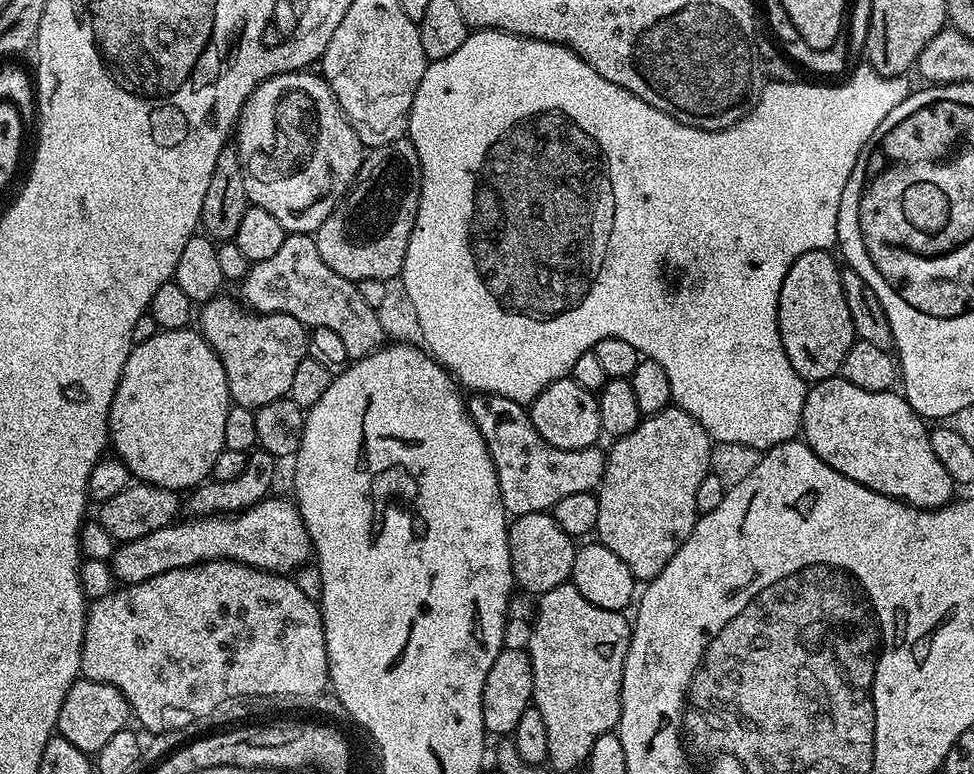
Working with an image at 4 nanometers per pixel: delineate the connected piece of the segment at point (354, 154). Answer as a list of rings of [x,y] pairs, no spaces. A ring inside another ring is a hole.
[[[280,70],[277,72],[277,76],[276,73],[269,75],[267,80],[260,81],[259,86],[253,88],[250,98],[244,104],[243,110],[240,111],[240,119],[236,122],[234,147],[240,156],[240,169],[244,171],[244,185],[246,186],[249,205],[267,210],[269,214],[274,214],[274,218],[278,218],[278,222],[282,222],[285,233],[315,234],[322,226],[322,222],[326,222],[329,214],[336,209],[336,205],[347,197],[354,181],[359,177],[360,167],[366,155],[366,147],[359,140],[351,122],[344,116],[335,95],[331,92],[330,86],[322,75],[312,70],[297,70],[295,72]]]

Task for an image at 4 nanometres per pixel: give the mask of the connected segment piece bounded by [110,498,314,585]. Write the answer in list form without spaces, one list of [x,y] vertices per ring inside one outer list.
[[[269,498],[250,506],[244,512],[187,519],[181,519],[179,522],[171,524],[169,528],[154,530],[154,534],[134,538],[125,544],[117,543],[116,553],[112,555],[110,561],[113,577],[123,585],[137,584],[146,582],[158,574],[166,574],[166,570],[189,568],[195,564],[205,564],[208,560],[237,560],[239,564],[248,564],[252,568],[259,568],[261,572],[292,574],[305,567],[314,556],[312,538],[304,525],[304,519],[300,516],[300,509],[291,499]]]

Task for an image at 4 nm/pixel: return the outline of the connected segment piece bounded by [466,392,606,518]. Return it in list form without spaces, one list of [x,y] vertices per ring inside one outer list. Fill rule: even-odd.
[[[477,392],[467,397],[466,403],[474,426],[478,426],[490,450],[490,458],[498,474],[498,490],[509,517],[548,512],[569,494],[596,492],[599,489],[606,467],[603,447],[562,450],[558,446],[550,446],[550,442],[546,442],[546,438],[542,438],[532,425],[529,409],[510,398]]]

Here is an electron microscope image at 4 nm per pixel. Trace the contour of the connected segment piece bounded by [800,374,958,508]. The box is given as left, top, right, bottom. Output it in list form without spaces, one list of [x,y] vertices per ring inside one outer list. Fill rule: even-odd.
[[[839,374],[831,376],[809,387],[800,426],[803,439],[831,468],[870,490],[878,490],[878,494],[886,494],[916,508],[941,508],[954,499],[952,491],[957,491],[958,485],[946,474],[946,466],[938,462],[934,450],[930,450],[929,425],[899,391],[862,390],[862,386],[854,386]]]

